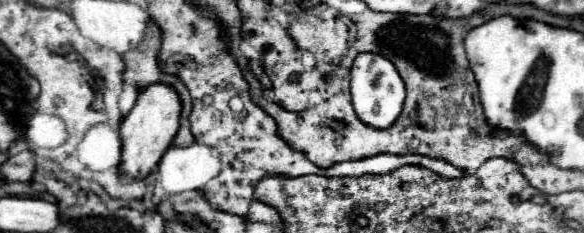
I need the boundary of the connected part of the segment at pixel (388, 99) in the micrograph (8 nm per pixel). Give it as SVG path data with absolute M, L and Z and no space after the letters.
M364 52L354 60L352 74L350 74L350 94L352 94L352 106L356 116L364 124L384 130L384 128L390 128L402 112L404 82L400 80L400 74L396 72L390 60L386 60L380 54Z

